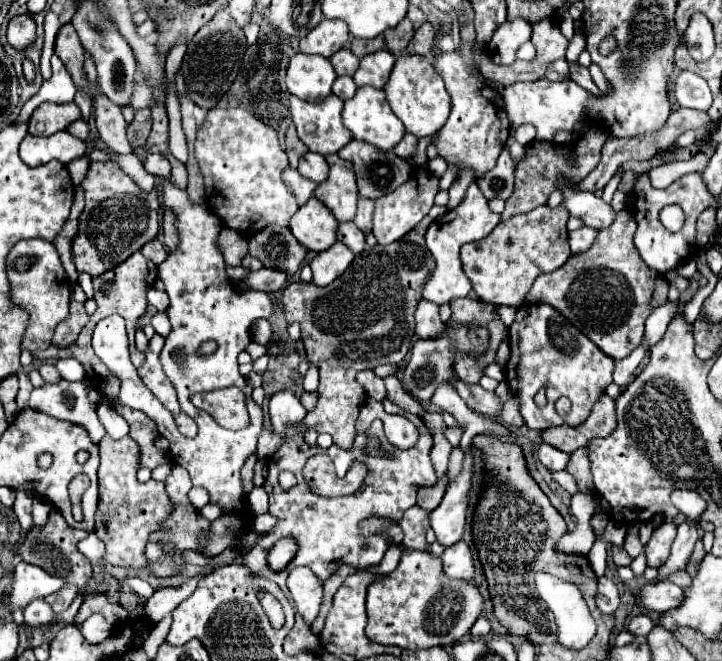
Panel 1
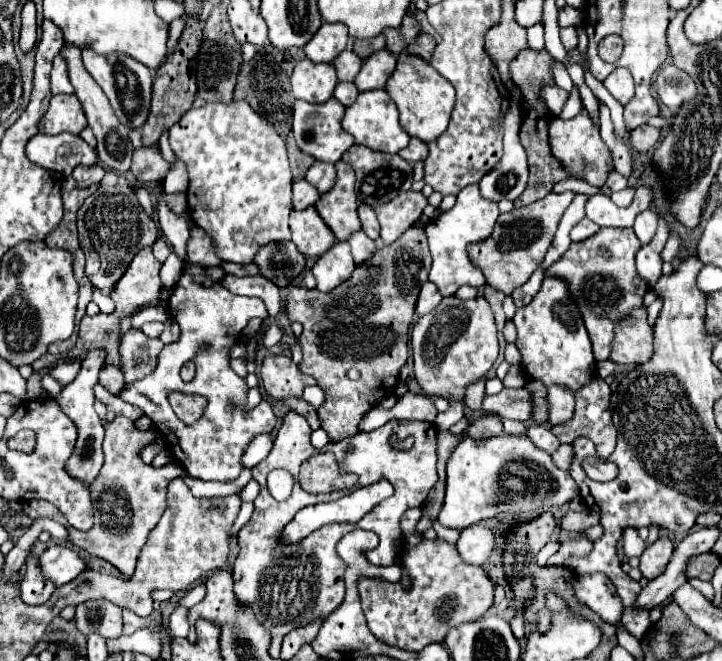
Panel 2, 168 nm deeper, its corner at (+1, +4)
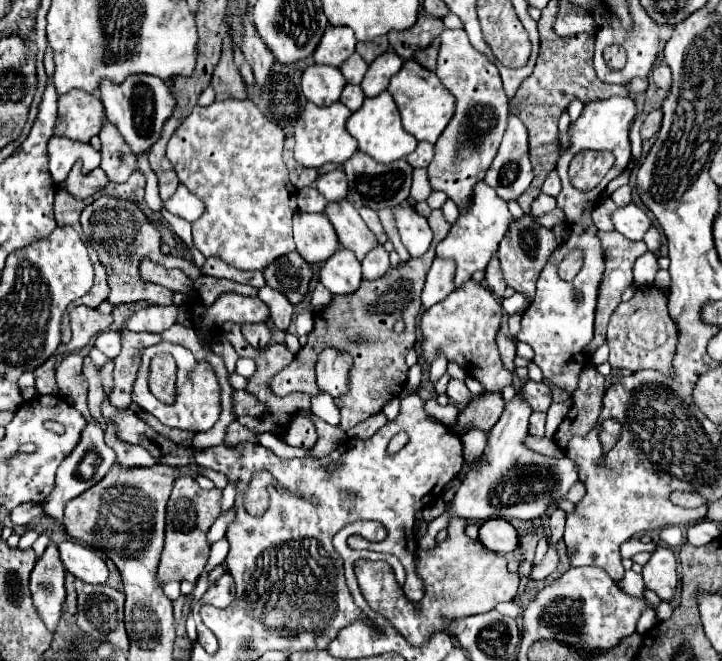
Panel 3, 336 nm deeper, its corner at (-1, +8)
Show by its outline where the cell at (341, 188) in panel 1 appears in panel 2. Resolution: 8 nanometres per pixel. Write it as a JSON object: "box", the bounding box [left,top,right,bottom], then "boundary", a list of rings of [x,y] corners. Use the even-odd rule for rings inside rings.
{"box":[317,162,361,242],"boundary":[[[337,162],[337,182],[329,194],[323,194],[317,202],[317,212],[323,222],[331,228],[339,242],[349,240],[351,234],[361,230],[357,218],[357,196],[355,196],[355,178],[345,162]]]}

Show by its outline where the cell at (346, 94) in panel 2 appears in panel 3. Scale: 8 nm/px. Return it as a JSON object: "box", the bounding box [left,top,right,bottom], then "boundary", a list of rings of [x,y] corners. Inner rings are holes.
{"box":[339,84,365,110],"boundary":[[[347,84],[345,88],[343,88],[343,94],[341,94],[341,98],[339,98],[349,110],[357,110],[361,104],[363,104],[363,100],[365,100],[365,94],[363,94],[363,90],[361,90],[361,86],[355,86],[355,84]]]}

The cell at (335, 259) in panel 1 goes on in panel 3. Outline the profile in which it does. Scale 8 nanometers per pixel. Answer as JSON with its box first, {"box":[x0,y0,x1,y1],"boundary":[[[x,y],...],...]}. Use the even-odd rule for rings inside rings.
{"box":[319,248,361,294],"boundary":[[[339,248],[321,266],[319,280],[331,294],[351,294],[361,284],[361,264],[351,250]]]}

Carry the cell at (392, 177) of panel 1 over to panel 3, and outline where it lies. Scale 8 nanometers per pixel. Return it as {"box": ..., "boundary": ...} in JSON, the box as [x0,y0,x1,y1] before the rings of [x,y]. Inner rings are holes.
{"box":[343,150,413,210],"boundary":[[[357,150],[353,154],[353,158],[343,164],[343,170],[349,180],[349,200],[355,204],[355,208],[367,206],[371,210],[381,210],[381,208],[397,206],[401,200],[405,200],[409,196],[413,168],[405,160],[381,164],[381,162],[375,162],[369,154],[363,154],[361,150]]]}

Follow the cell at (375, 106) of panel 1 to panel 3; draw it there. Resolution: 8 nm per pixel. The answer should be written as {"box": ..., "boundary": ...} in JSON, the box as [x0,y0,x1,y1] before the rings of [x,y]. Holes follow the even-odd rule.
{"box":[347,90,417,164],"boundary":[[[387,90],[375,98],[365,98],[363,106],[349,116],[347,132],[359,142],[361,152],[373,156],[377,162],[383,162],[383,164],[405,158],[417,146],[417,140],[411,138],[411,134],[407,134],[403,130],[403,126],[399,122],[399,110],[397,110],[395,100],[391,98],[391,94]]]}

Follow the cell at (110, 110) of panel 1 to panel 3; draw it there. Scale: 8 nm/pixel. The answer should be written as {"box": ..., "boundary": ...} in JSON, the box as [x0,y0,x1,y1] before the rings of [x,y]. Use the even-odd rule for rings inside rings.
{"box":[99,118,135,182],"boundary":[[[103,118],[103,130],[99,132],[101,138],[101,168],[113,182],[125,182],[135,166],[135,156],[131,154],[131,148],[127,142],[123,142],[123,136],[107,118]]]}

